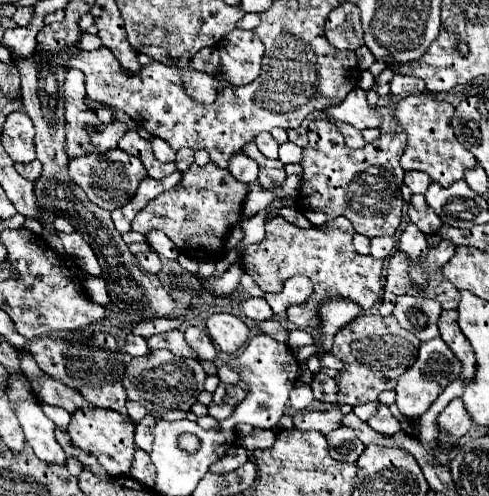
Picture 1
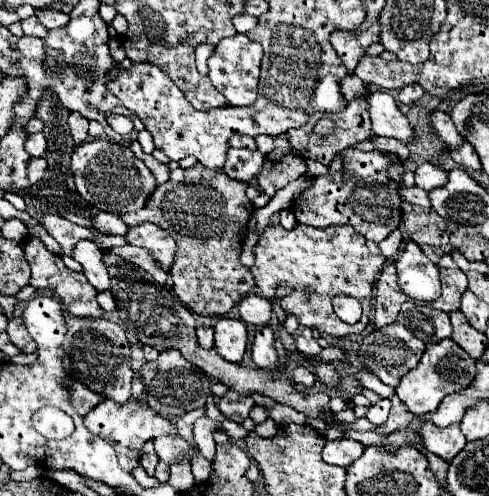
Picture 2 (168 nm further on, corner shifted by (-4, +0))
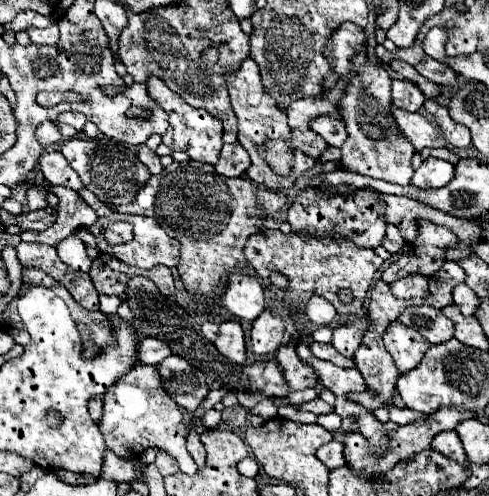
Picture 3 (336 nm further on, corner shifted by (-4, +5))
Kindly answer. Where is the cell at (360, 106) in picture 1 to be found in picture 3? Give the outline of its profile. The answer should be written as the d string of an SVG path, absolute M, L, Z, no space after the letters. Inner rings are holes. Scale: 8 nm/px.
M394 104L390 106L390 112L396 120L396 126L400 130L402 136L406 136L416 150L422 150L422 148L444 148L446 146L446 138L440 130L436 130L422 114L418 112L406 112L406 110L400 110L396 108Z

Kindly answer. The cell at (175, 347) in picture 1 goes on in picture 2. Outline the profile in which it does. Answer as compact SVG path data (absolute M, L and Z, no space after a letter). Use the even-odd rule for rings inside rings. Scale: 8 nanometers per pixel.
M254 393L252 397L254 397L254 403L266 407L268 415L280 425L282 423L306 423L306 417L300 411L296 411L296 409L292 409L288 405L280 405L280 403L276 403L276 401L272 401L272 399L264 397L264 395L258 395L258 393Z

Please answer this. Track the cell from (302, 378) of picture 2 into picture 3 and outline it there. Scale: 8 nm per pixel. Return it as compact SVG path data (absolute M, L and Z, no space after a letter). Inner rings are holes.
M292 344L282 346L274 356L280 362L280 366L282 366L284 374L286 374L286 380L288 380L292 390L314 388L318 384L318 378L316 378L314 370L300 362L300 358L296 356L296 350L294 350Z

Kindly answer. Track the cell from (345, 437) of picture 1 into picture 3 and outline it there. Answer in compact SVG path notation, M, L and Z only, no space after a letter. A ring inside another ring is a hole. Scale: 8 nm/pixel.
M332 440L328 444L324 444L318 452L316 452L318 460L324 462L330 470L334 468L340 468L340 466L346 466L346 458L342 458L342 442L338 440Z

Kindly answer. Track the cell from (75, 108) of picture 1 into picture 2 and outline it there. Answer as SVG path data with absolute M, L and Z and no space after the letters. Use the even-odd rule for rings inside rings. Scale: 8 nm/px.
M70 113L68 127L70 127L70 135L72 135L74 143L82 143L82 141L88 139L88 121L82 119L82 115Z

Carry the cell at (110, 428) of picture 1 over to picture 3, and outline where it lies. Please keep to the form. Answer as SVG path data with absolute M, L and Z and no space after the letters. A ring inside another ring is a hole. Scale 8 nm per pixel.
M138 364L128 374L118 378L110 390L106 390L104 412L98 428L108 450L112 450L118 458L132 460L138 458L148 446L160 446L180 464L182 474L190 476L198 472L190 452L186 450L186 426L182 422L182 410L170 402L170 396L166 396L154 366Z

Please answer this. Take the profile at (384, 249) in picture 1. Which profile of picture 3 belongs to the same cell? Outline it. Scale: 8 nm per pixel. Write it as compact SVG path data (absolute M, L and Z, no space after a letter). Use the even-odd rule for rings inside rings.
M388 226L388 228L386 228L386 238L384 238L382 246L384 246L390 254L396 254L396 252L400 252L402 244L404 244L404 238L398 234L398 228Z

